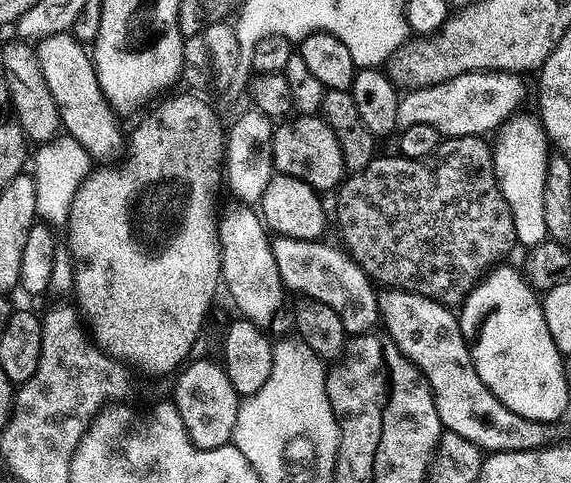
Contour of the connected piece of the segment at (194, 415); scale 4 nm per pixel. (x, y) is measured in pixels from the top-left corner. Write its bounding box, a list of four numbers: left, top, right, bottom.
[171,360,239,449]

